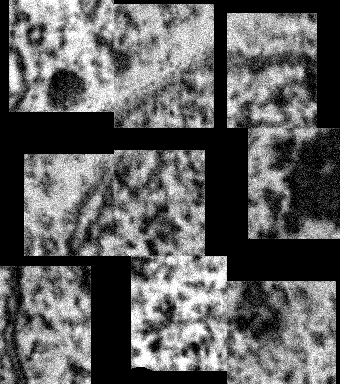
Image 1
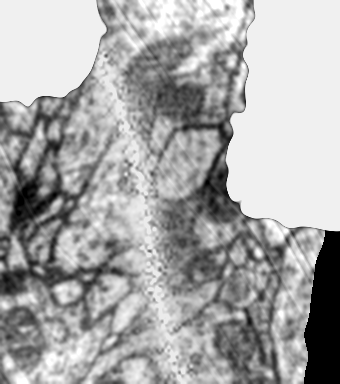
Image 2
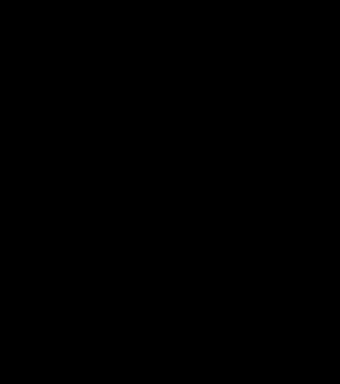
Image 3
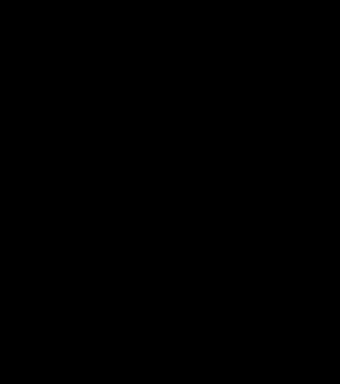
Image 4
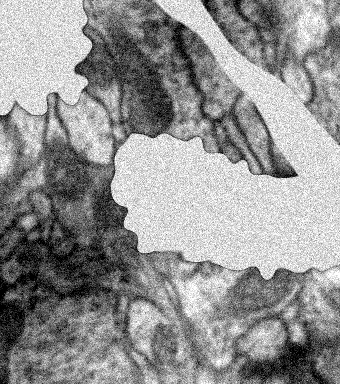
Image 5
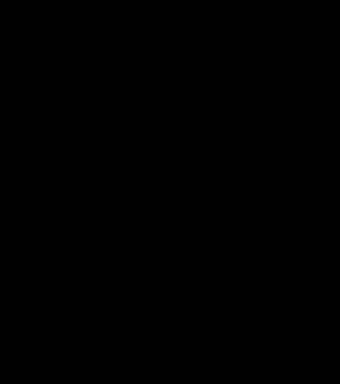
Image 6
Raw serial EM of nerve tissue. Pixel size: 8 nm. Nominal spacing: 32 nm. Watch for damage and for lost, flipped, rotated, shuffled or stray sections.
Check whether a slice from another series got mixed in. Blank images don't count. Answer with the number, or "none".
1

